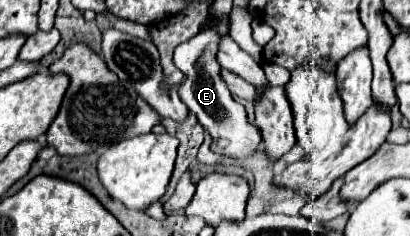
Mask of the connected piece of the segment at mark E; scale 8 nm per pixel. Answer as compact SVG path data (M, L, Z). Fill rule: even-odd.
M210 18L206 22L206 26L194 38L186 40L184 44L180 44L174 50L174 64L184 74L184 82L178 88L180 100L198 118L198 122L204 126L204 130L210 132L212 150L242 160L242 158L252 156L262 140L258 136L258 128L254 128L248 122L244 106L238 104L230 96L230 90L220 76L222 66L216 62L216 54L218 54L218 46L220 46L222 36L226 36L228 32L230 32L230 18L222 18L222 20ZM212 42L218 42L218 44L212 44Z

